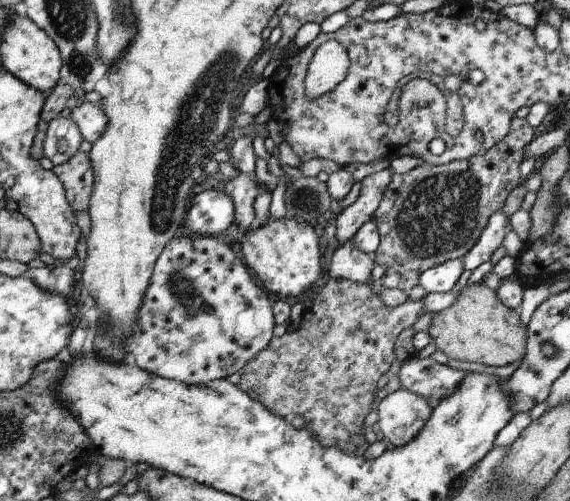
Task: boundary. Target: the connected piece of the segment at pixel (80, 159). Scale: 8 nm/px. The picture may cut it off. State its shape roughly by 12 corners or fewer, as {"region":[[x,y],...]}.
{"region":[[77,152],[53,173],[73,211],[88,211],[94,173],[89,153]]}

